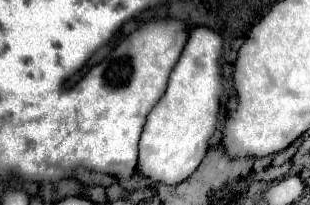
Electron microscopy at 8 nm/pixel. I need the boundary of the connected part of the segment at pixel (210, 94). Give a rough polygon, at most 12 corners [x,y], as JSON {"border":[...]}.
{"border":[[193,28],[141,132],[137,172],[177,186],[217,126],[223,42]]}

